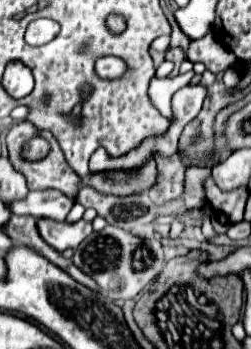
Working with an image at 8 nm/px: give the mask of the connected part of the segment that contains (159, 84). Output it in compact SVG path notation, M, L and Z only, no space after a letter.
M189 71L185 75L177 75L177 77L165 77L165 79L157 79L153 77L149 83L149 101L163 113L163 117L169 119L171 115L171 97L177 89L185 87L191 79L193 79L195 71Z

